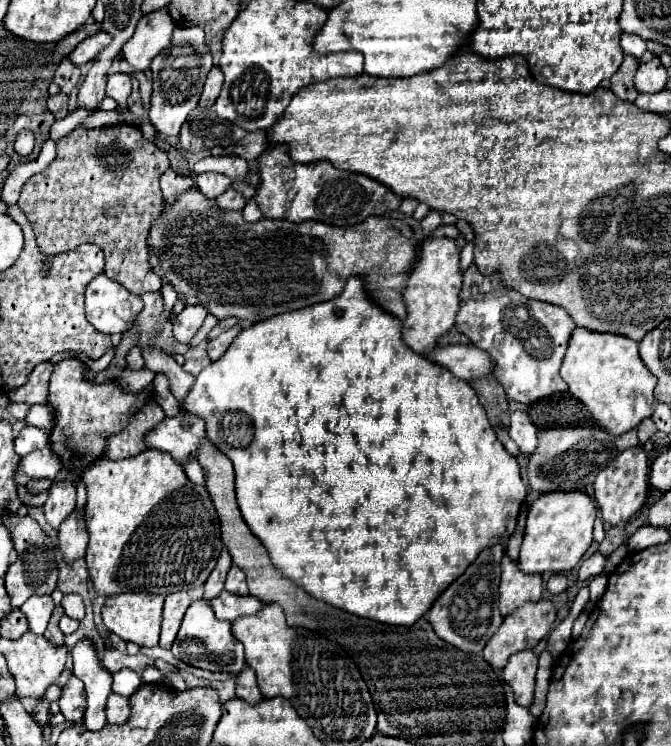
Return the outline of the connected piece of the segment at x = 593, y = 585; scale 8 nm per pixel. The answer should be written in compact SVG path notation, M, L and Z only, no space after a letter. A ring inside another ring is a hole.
M598 575L593 581L589 584L590 591L590 602L597 603L600 598L602 598L606 588L607 588L608 578L604 575Z

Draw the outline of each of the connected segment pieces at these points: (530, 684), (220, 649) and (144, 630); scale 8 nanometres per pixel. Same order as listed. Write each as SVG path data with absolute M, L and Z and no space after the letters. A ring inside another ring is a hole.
M534 650L516 652L504 666L502 680L510 684L516 702L524 708L528 708L534 700L536 668L538 668L538 654Z
M198 600L196 604L192 604L192 608L188 608L188 612L182 620L180 632L172 644L172 650L186 664L192 664L192 666L198 666L204 670L212 670L212 672L240 674L240 670L244 670L244 666L246 666L244 646L234 638L230 628L232 628L230 622L222 622L214 616L214 612L206 600ZM178 650L182 650L182 654L178 654Z
M118 594L106 598L106 604L102 608L102 620L106 628L114 634L118 634L122 640L134 642L142 648L158 646L160 636L160 622L162 622L162 604L164 596L156 594Z

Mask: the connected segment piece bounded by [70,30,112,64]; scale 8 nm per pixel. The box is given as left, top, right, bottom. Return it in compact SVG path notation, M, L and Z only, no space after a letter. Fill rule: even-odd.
M102 30L102 32L98 32L98 34L86 38L84 42L80 42L80 44L74 48L74 52L70 54L70 60L72 60L74 64L86 64L86 62L94 60L110 42L112 42L112 36Z

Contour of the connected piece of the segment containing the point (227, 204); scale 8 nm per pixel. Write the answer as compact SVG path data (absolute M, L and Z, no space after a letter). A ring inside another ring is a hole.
M228 188L224 194L220 194L216 198L216 204L220 204L220 208L224 208L224 210L242 210L246 200L236 190Z

